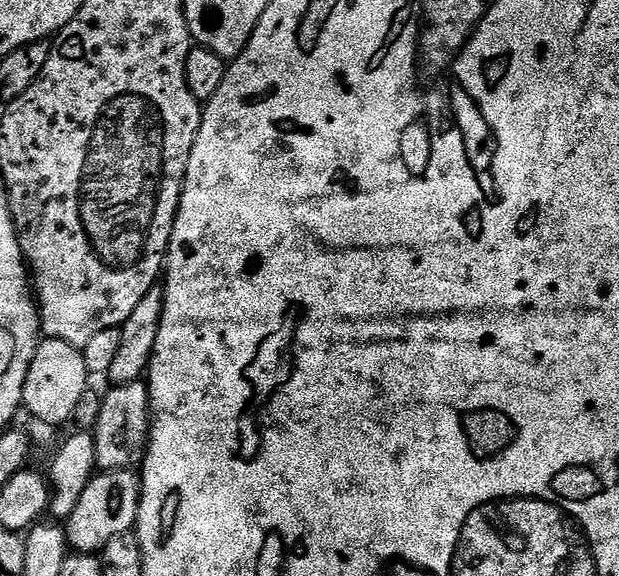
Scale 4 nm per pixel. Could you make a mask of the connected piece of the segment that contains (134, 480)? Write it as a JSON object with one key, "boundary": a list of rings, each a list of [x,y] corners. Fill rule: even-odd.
{"boundary":[[[109,469],[96,472],[89,487],[77,502],[73,515],[65,522],[67,543],[74,552],[98,554],[117,535],[132,532],[139,519],[139,500],[143,494],[141,477],[130,469]]]}

